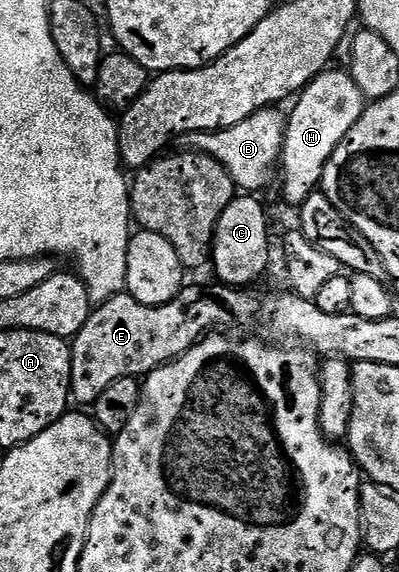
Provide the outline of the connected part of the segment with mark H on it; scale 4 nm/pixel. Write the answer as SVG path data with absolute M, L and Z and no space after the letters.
M331 68L309 82L296 97L294 104L286 119L279 164L283 168L281 194L287 205L300 208L307 196L311 196L320 187L327 160L346 138L347 132L361 119L367 100L346 71L339 72Z

